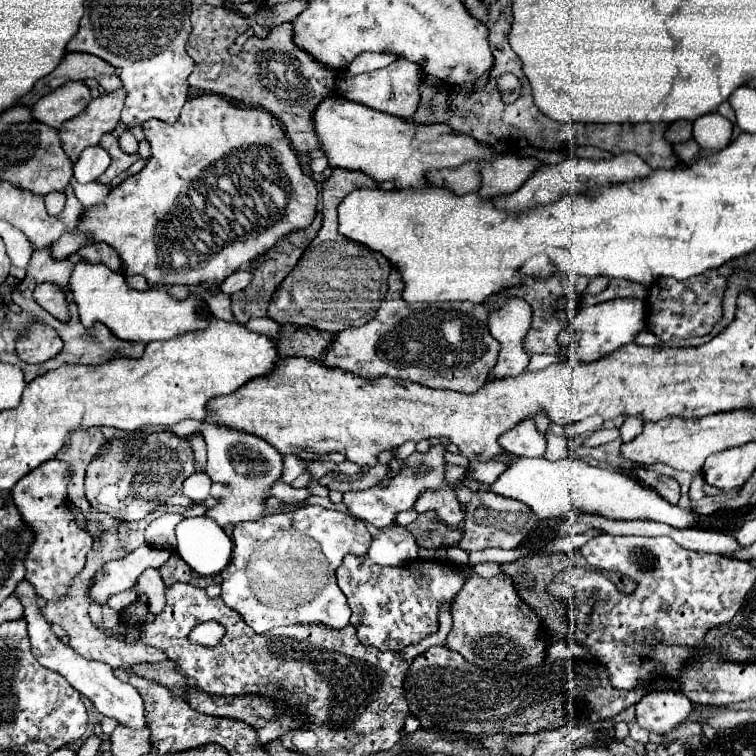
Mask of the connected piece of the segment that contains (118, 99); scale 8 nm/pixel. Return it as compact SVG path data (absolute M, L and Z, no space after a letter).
M120 86L114 92L104 92L102 96L94 98L86 106L86 110L82 110L78 116L70 118L58 128L64 152L72 162L78 160L84 148L98 146L100 138L112 128L116 128L118 118L108 120L108 110L122 110L124 98L124 86Z

